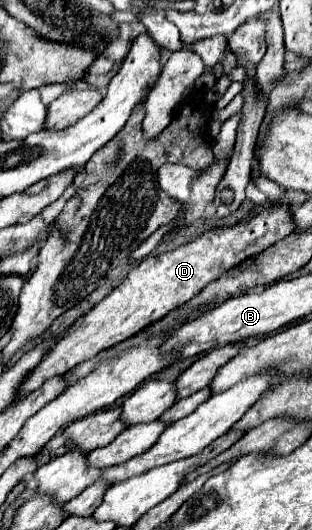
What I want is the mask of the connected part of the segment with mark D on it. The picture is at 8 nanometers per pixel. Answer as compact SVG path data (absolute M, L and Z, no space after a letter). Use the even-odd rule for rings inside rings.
M280 205L280 207L264 209L260 215L256 215L244 225L210 229L200 237L196 237L194 241L170 253L162 253L158 257L152 257L152 255L146 257L128 273L128 277L108 297L104 297L98 305L94 305L62 337L54 341L54 345L48 349L42 361L20 383L20 389L16 389L18 399L38 389L46 379L58 377L60 373L64 373L64 369L72 369L72 365L92 359L96 353L108 347L114 347L116 343L136 335L152 321L164 317L174 307L196 297L208 283L218 279L230 267L238 265L250 255L258 255L266 251L274 243L288 237L292 229L294 225L292 225L290 209L286 205Z

